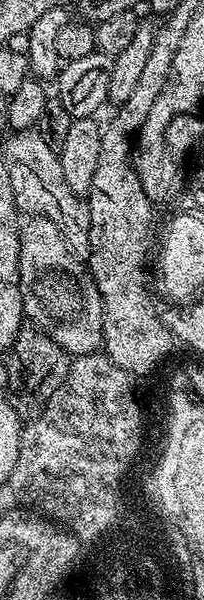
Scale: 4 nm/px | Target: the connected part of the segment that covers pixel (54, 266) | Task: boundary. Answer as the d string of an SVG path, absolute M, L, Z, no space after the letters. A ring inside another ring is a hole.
M39 215L20 228L19 287L25 318L69 355L95 353L104 343L104 308L88 266L68 247L59 227Z

